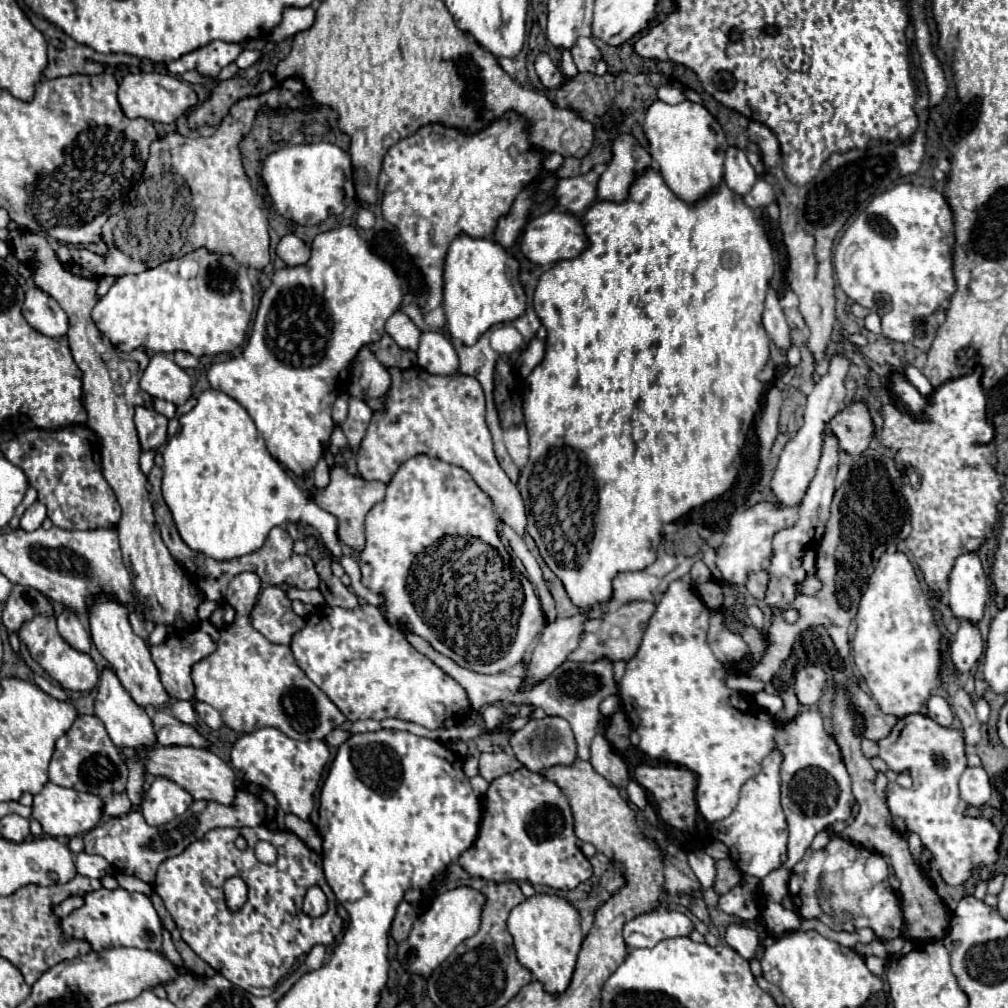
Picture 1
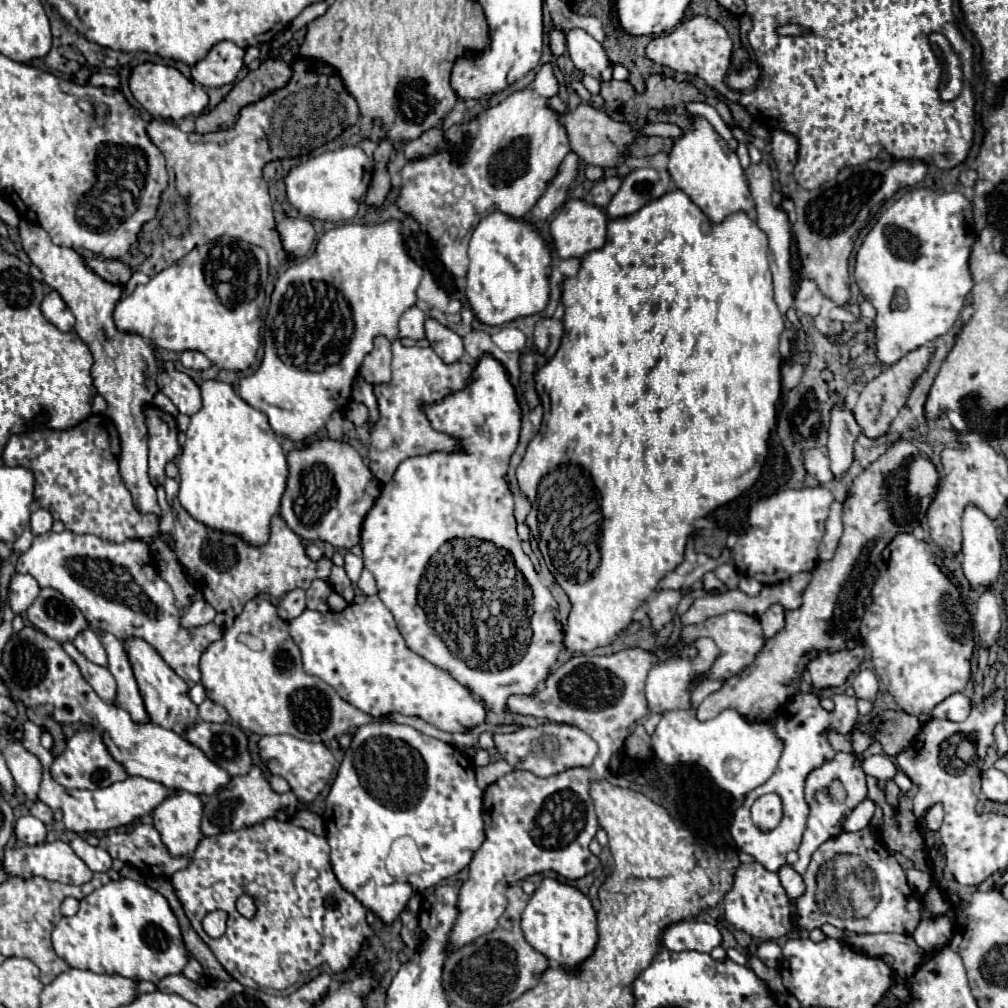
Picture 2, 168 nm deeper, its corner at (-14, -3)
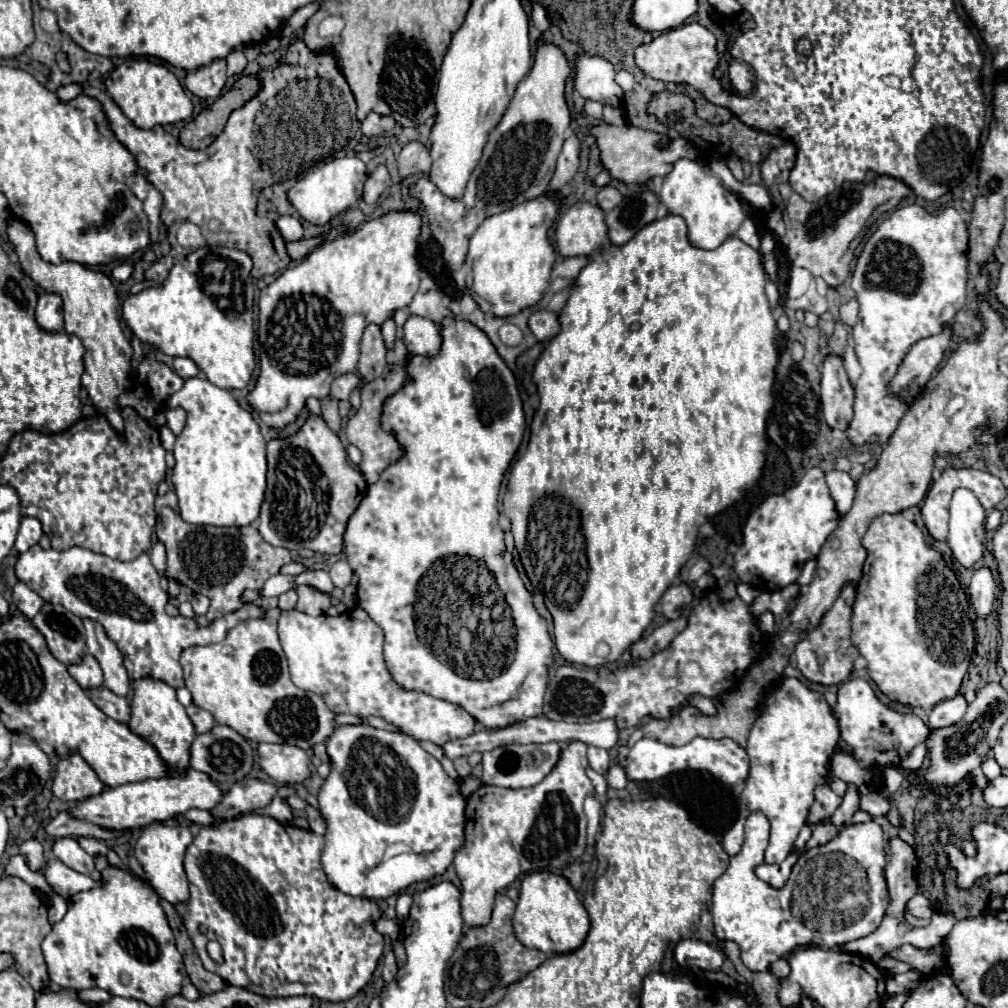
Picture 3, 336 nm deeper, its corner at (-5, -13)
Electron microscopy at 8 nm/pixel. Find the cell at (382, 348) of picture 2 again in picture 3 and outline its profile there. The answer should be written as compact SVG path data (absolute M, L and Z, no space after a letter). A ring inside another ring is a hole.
M368 324L360 342L360 360L358 374L362 380L372 382L382 376L386 368L386 346L378 324Z

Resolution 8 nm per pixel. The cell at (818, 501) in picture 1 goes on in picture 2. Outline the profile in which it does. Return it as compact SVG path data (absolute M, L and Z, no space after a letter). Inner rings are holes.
M833 408L831 412L831 426L829 426L829 442L827 442L827 456L831 460L831 472L837 480L849 472L853 464L853 446L859 438L861 430L849 410Z

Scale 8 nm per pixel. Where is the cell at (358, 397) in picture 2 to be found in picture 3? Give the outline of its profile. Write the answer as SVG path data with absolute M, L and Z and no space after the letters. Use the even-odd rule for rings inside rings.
M348 372L348 374L342 374L338 376L334 382L332 382L332 388L330 388L330 396L334 398L348 398L350 392L358 386L360 378L356 372Z

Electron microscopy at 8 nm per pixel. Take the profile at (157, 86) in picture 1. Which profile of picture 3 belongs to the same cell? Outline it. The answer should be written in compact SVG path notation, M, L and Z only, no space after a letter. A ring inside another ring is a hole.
M144 58L126 60L118 68L114 68L106 78L106 90L116 102L116 106L122 110L126 118L132 120L136 128L150 130L156 124L166 126L182 120L192 118L192 100L178 82L178 78L164 66L156 64Z

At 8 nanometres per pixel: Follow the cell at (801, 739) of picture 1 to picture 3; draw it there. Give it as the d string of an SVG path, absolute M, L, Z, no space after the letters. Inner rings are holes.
M828 784L824 786L818 786L816 788L816 802L812 804L810 808L810 814L808 814L808 822L810 824L818 824L820 820L828 818L834 814L834 810L840 806L840 796L836 796Z

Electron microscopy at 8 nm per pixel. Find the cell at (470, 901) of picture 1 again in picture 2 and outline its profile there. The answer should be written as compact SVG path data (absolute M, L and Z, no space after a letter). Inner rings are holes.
M571 768L563 774L539 778L525 770L513 770L485 790L483 820L485 842L469 864L469 878L459 890L459 916L447 938L447 952L463 948L475 938L495 930L505 910L505 886L534 874L555 872L567 880L579 880L599 868L589 842L599 830L593 802L589 798L589 768Z

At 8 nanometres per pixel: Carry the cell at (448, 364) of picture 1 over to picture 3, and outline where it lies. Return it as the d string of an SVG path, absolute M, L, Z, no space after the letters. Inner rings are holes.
M410 314L404 324L404 344L410 354L436 356L442 344L440 330L430 318Z

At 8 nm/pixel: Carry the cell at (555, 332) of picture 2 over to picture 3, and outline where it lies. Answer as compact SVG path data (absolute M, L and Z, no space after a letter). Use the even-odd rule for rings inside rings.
M538 310L530 316L528 322L532 334L536 336L536 340L546 342L550 338L554 338L560 332L560 322L558 322L558 314L550 312L550 310Z

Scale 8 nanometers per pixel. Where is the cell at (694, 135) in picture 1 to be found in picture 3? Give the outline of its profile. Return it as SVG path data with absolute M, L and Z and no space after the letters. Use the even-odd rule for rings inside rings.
M682 158L674 164L674 170L664 178L664 186L660 190L660 202L668 208L670 214L682 216L688 226L688 242L696 248L714 250L726 238L734 236L746 214L742 202L736 194L726 190L718 178L708 176L708 164L704 160L688 160Z

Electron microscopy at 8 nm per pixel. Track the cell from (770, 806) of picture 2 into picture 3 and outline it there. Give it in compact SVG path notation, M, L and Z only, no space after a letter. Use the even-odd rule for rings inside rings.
M760 812L750 814L746 820L746 840L742 844L742 850L736 856L730 856L728 870L714 882L714 932L720 940L734 940L740 946L740 958L746 968L750 968L752 972L766 972L778 958L790 956L796 948L836 948L840 944L864 938L878 928L888 908L890 894L884 878L886 840L882 828L876 822L846 824L830 842L800 854L784 888L772 888L754 872L754 868L764 862L764 850L768 846L769 837L770 828L766 824L766 818ZM770 896L778 898L778 904L774 908L770 908L766 902Z

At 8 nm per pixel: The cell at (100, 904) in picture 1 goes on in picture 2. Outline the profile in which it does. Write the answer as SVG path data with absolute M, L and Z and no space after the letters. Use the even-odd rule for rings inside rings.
M121 878L119 882L109 882L97 890L93 890L89 896L81 900L81 908L71 918L61 918L61 922L53 930L53 948L55 952L69 962L73 968L89 968L93 972L101 974L121 974L135 980L151 980L159 982L161 978L169 974L179 974L183 966L187 964L187 950L179 932L179 922L175 914L171 912L167 900L151 890L145 884L139 884L135 880Z

